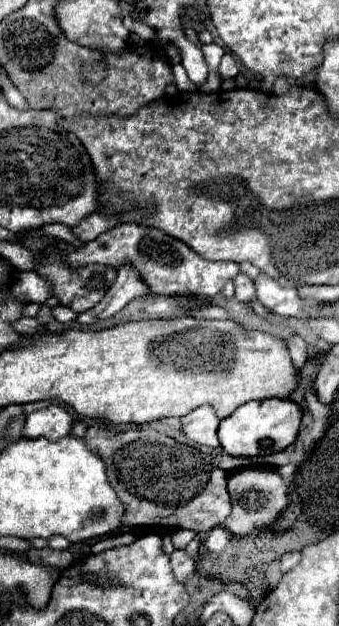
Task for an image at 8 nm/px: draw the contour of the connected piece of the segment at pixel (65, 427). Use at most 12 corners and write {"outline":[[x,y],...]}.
{"outline":[[60,406],[26,418],[22,436],[60,440],[70,434],[70,414]]}

